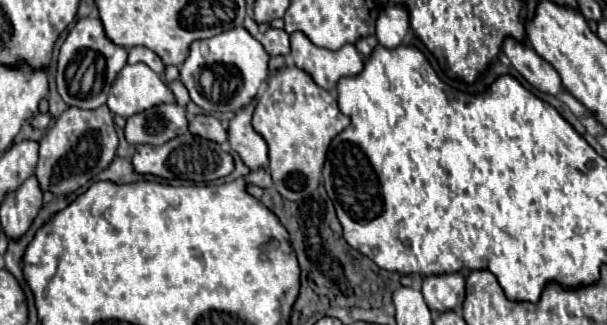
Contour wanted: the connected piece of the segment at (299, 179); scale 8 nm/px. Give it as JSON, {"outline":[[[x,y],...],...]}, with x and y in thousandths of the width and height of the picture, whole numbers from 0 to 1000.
{"outline":[[[474,197],[438,246],[438,277],[415,357],[415,394],[442,437],[445,535],[465,609],[498,615],[524,578],[540,449],[573,382],[577,363],[560,345],[547,289],[527,271],[498,209]]]}

